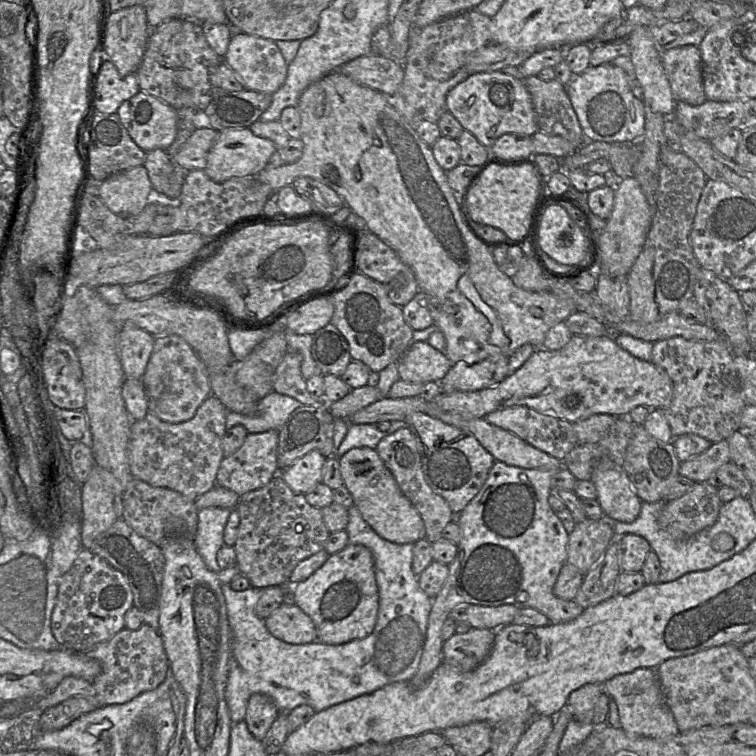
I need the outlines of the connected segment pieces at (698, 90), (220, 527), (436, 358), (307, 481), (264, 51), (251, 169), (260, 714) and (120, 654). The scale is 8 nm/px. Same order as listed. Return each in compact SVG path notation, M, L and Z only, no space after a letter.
M694 45L660 50L660 59L675 101L699 106L706 101L700 50Z
M208 507L198 512L194 544L207 568L215 573L221 571L216 557L224 546L224 529L231 511L227 508Z
M426 341L412 342L397 362L399 379L405 382L440 382L453 363Z
M310 451L296 460L289 468L280 471L280 477L292 491L305 495L322 482L326 459L318 451Z
M237 31L232 35L223 62L236 73L246 90L272 95L286 80L288 64L273 40Z
M249 128L226 129L218 133L216 142L207 155L207 165L203 171L217 183L231 178L255 177L266 168L270 157L277 150L271 140L254 135Z
M254 693L248 700L244 721L250 733L262 742L280 712L271 697L263 693Z
M143 623L137 630L123 628L110 639L85 652L88 656L97 659L102 666L101 673L93 680L87 681L75 676L65 677L60 684L51 693L36 702L29 702L29 705L35 705L45 710L51 706L74 696L91 697L97 700L99 705L121 704L132 700L139 694L157 688L168 674L168 659L164 650L164 645L159 632L151 626Z

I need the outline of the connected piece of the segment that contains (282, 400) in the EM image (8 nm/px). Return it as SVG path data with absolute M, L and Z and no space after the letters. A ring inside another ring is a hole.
M272 391L258 401L257 410L253 415L243 415L228 412L226 417L226 429L236 425L242 425L250 434L258 434L269 430L279 430L289 416L303 406L296 399Z

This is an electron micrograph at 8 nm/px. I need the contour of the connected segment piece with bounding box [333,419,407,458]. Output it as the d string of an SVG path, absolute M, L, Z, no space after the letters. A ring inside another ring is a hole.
M348 419L334 420L334 455L338 458L353 448L376 449L378 443L397 430L407 427L404 421L393 421L388 431L380 431L375 424L350 424Z

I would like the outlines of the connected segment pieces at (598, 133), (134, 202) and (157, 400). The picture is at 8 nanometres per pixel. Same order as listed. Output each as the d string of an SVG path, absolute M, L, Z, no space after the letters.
M611 63L590 66L566 86L585 140L623 143L640 140L645 133L645 104L634 94L623 69Z
M136 166L120 171L99 184L98 196L121 217L135 217L155 197L146 168Z
M180 336L154 337L154 347L142 377L149 412L168 423L188 421L211 395L207 368L193 348Z

